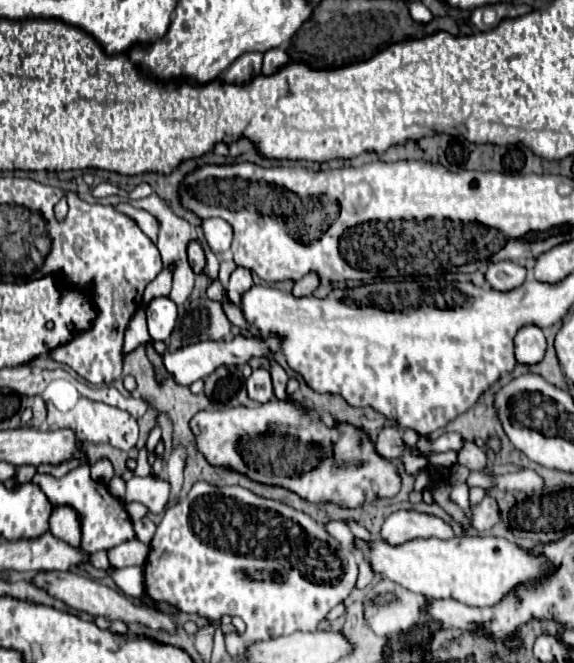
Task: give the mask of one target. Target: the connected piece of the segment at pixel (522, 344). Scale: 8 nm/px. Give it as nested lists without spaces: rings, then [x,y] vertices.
[[[530,324],[518,330],[514,338],[516,348],[516,360],[522,364],[536,364],[542,360],[546,350],[546,338],[542,334],[542,328]]]

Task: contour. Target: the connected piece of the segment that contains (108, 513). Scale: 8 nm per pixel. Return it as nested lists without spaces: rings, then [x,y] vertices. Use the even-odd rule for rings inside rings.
[[[78,466],[62,478],[54,478],[50,474],[36,474],[32,482],[42,488],[42,492],[48,496],[52,506],[66,504],[78,512],[80,522],[82,522],[82,548],[84,550],[110,550],[118,546],[120,542],[134,538],[132,522],[128,518],[128,512],[124,510],[124,504],[108,492],[106,484],[100,484],[90,478],[90,466]]]

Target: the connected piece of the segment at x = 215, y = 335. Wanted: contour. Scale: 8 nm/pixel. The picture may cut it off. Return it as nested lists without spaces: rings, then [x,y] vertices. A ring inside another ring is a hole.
[[[196,290],[186,300],[186,306],[180,310],[176,328],[172,336],[166,340],[166,344],[168,352],[174,352],[194,342],[222,340],[228,334],[230,334],[230,322],[226,318],[226,312],[222,310],[222,304],[206,296],[200,298],[200,292]]]

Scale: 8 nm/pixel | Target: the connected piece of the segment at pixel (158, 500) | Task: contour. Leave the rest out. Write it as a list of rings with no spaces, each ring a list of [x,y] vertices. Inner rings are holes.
[[[162,474],[132,476],[126,482],[126,502],[140,502],[150,514],[162,514],[170,496],[170,482]]]

